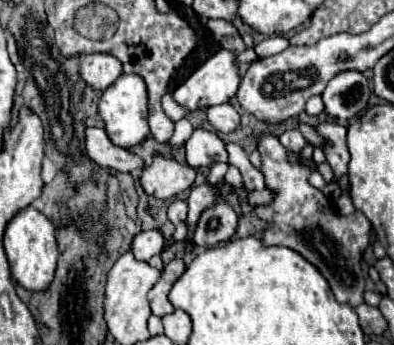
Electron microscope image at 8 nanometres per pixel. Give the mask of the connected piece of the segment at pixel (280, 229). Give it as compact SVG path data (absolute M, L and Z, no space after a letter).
M263 136L257 148L261 152L261 172L265 176L265 184L273 192L273 200L269 204L253 210L257 218L269 222L261 236L263 246L285 246L295 250L325 276L341 304L357 308L363 304L365 294L361 258L371 240L371 222L359 210L351 216L337 214L333 202L309 184L313 168L291 162L287 148L275 136Z

